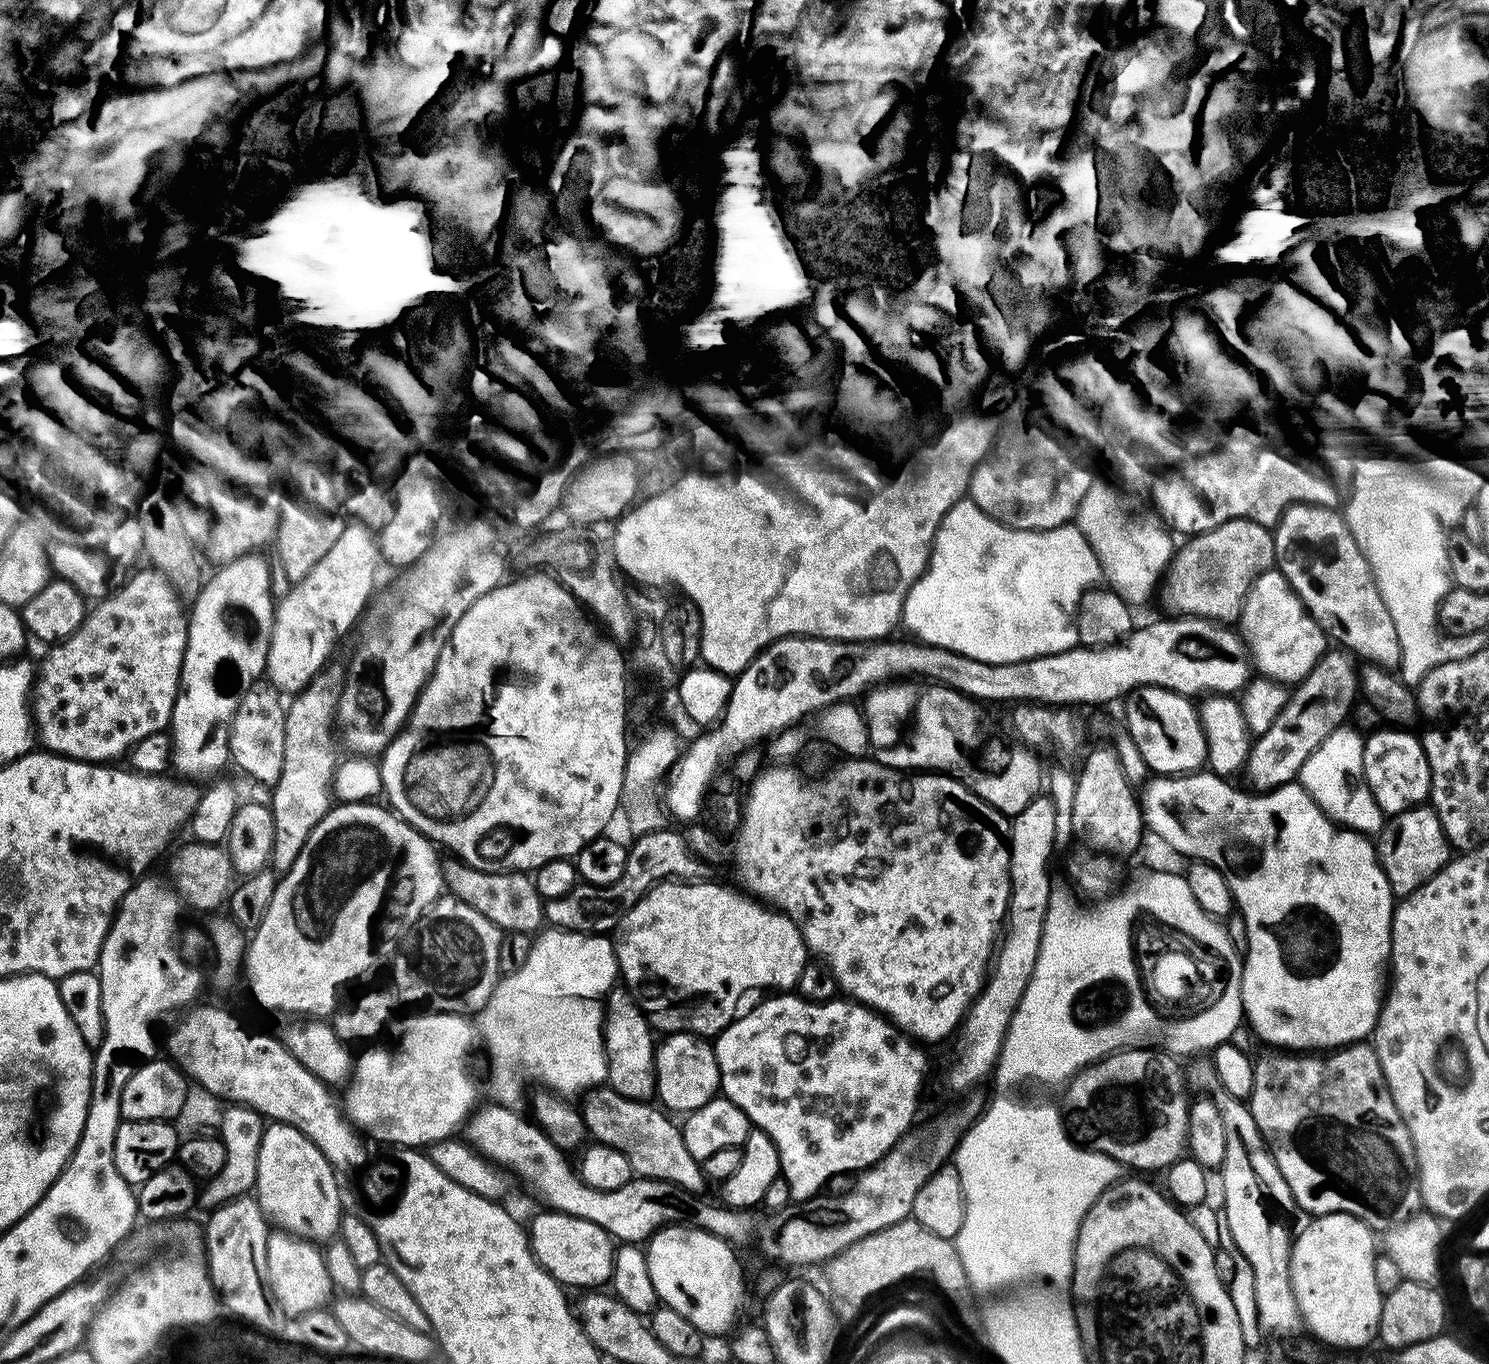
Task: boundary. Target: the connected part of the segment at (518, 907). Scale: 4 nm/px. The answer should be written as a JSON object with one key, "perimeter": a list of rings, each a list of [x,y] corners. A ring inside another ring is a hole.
{"perimeter":[[[463,862],[456,864],[445,863],[444,883],[447,891],[457,900],[466,902],[466,906],[474,906],[482,918],[490,918],[494,926],[498,926],[501,933],[527,932],[536,934],[541,931],[544,919],[544,901],[541,900],[536,881],[531,875],[523,872],[483,872],[480,866],[473,866]]]}

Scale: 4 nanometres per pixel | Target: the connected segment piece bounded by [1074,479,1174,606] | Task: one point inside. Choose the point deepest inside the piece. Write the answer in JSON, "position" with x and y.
{"position":[1133,554]}

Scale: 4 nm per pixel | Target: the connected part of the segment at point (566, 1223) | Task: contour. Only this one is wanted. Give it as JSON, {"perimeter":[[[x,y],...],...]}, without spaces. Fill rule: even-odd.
{"perimeter":[[[544,1210],[532,1224],[529,1223],[528,1233],[536,1260],[563,1287],[592,1290],[611,1281],[616,1248],[608,1232],[596,1223],[566,1215],[565,1212]]]}

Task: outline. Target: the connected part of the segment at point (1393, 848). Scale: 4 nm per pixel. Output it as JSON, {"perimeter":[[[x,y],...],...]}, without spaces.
{"perimeter":[[[1417,806],[1395,813],[1379,833],[1378,855],[1393,893],[1407,894],[1422,887],[1429,876],[1435,876],[1450,859],[1450,845],[1436,809]]]}

